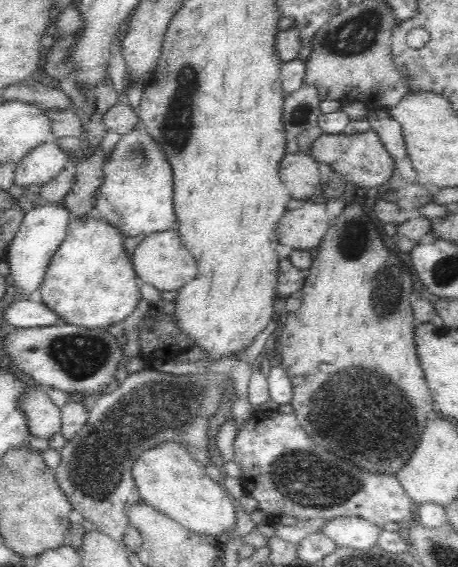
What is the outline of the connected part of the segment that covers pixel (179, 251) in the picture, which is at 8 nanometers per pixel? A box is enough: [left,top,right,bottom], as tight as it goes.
[131,230,197,291]

